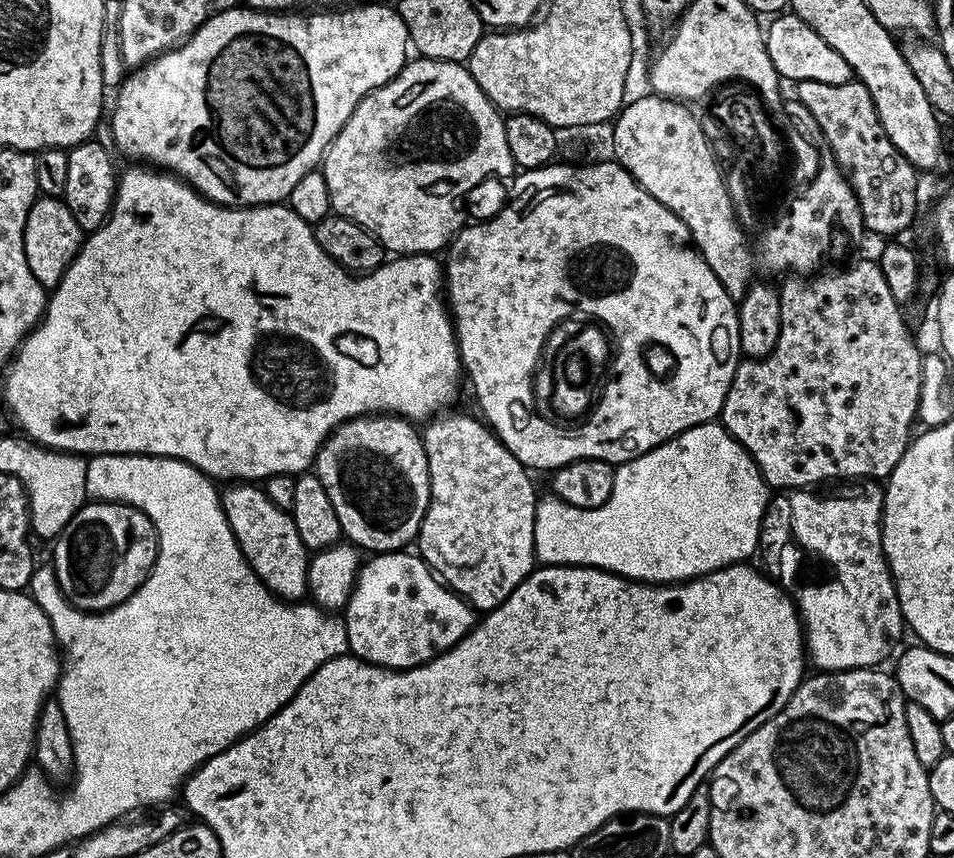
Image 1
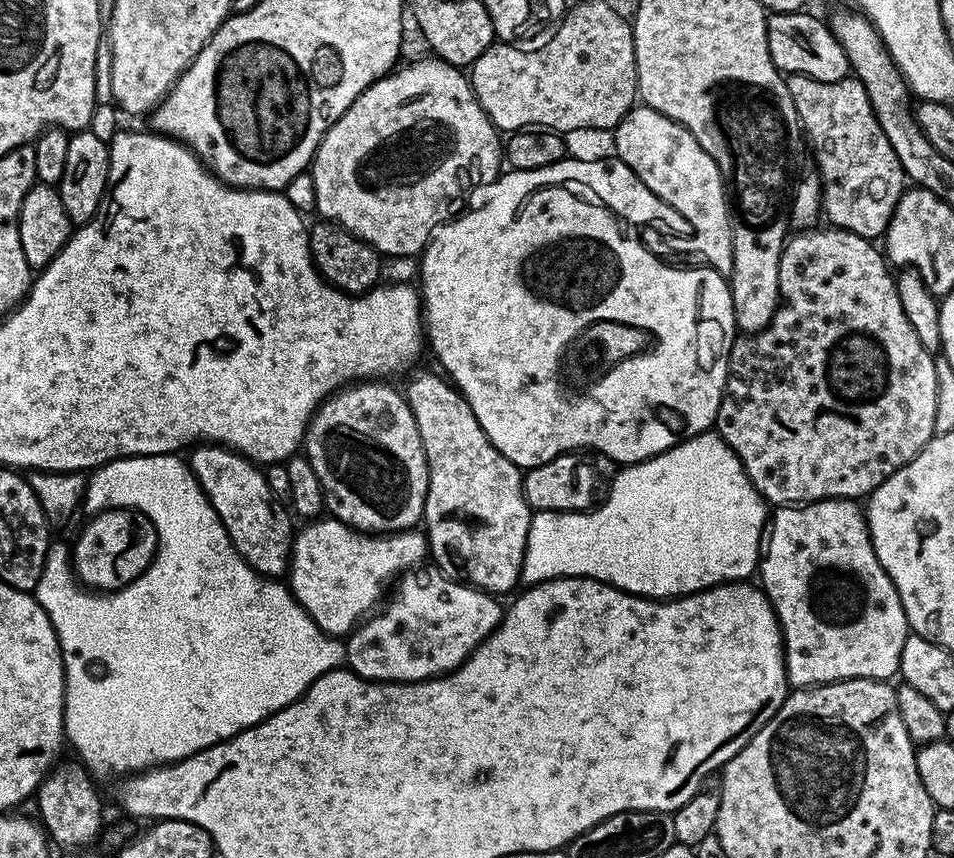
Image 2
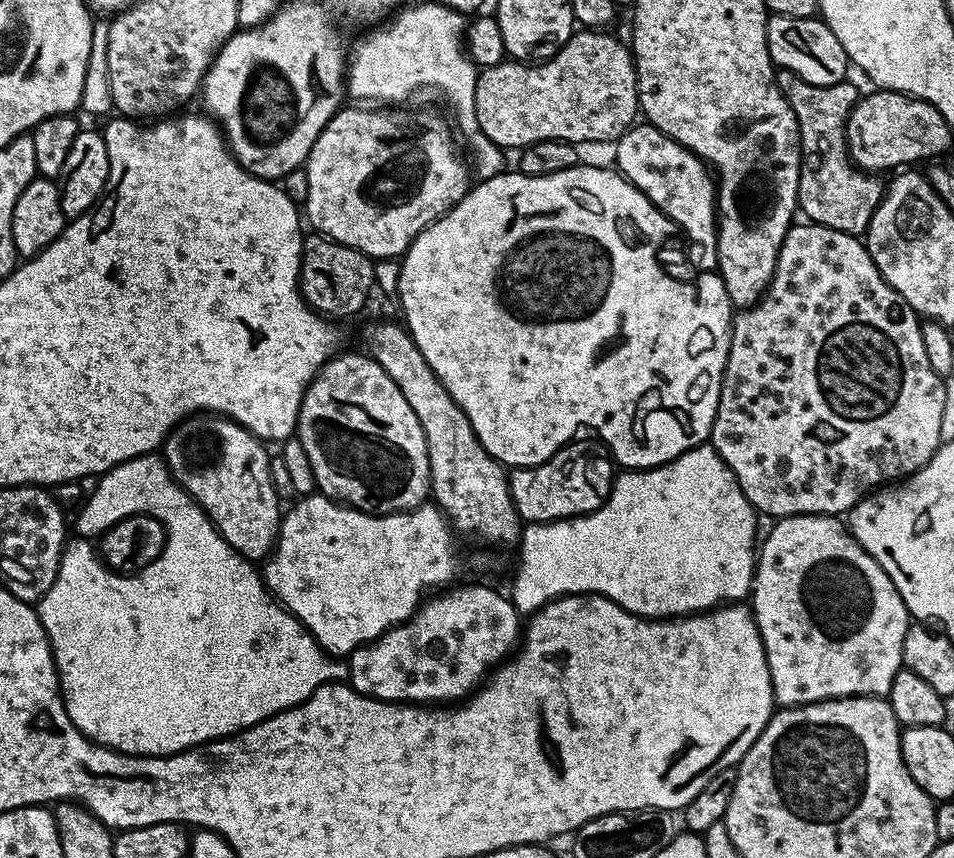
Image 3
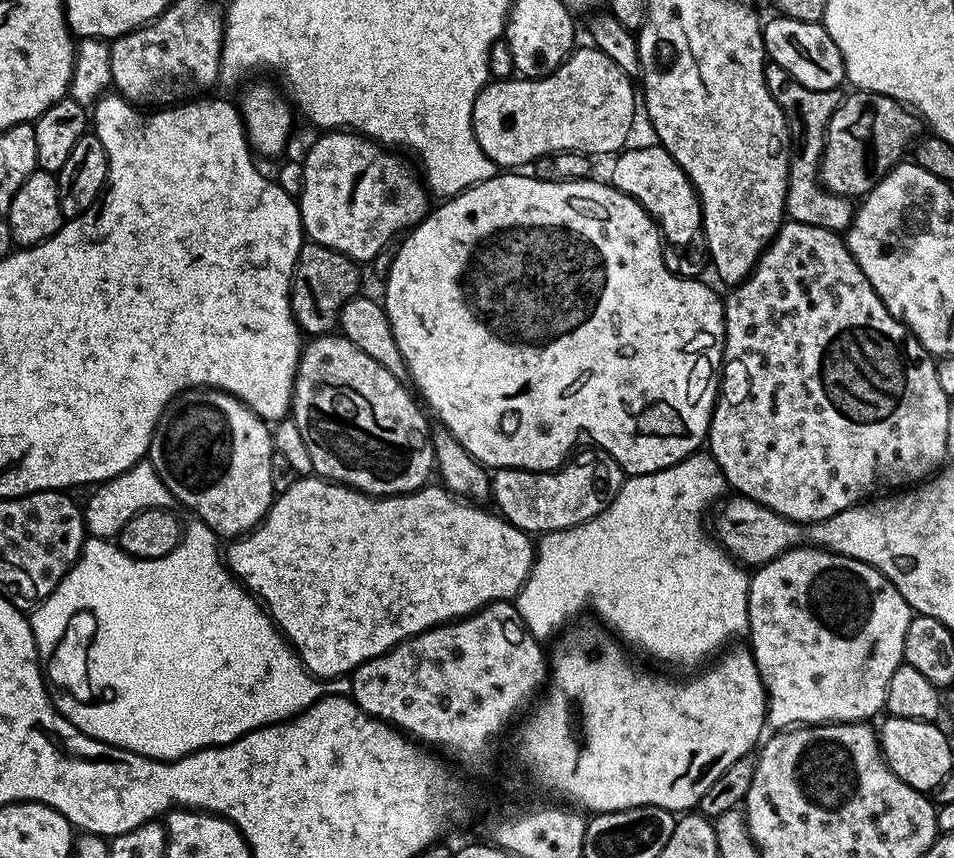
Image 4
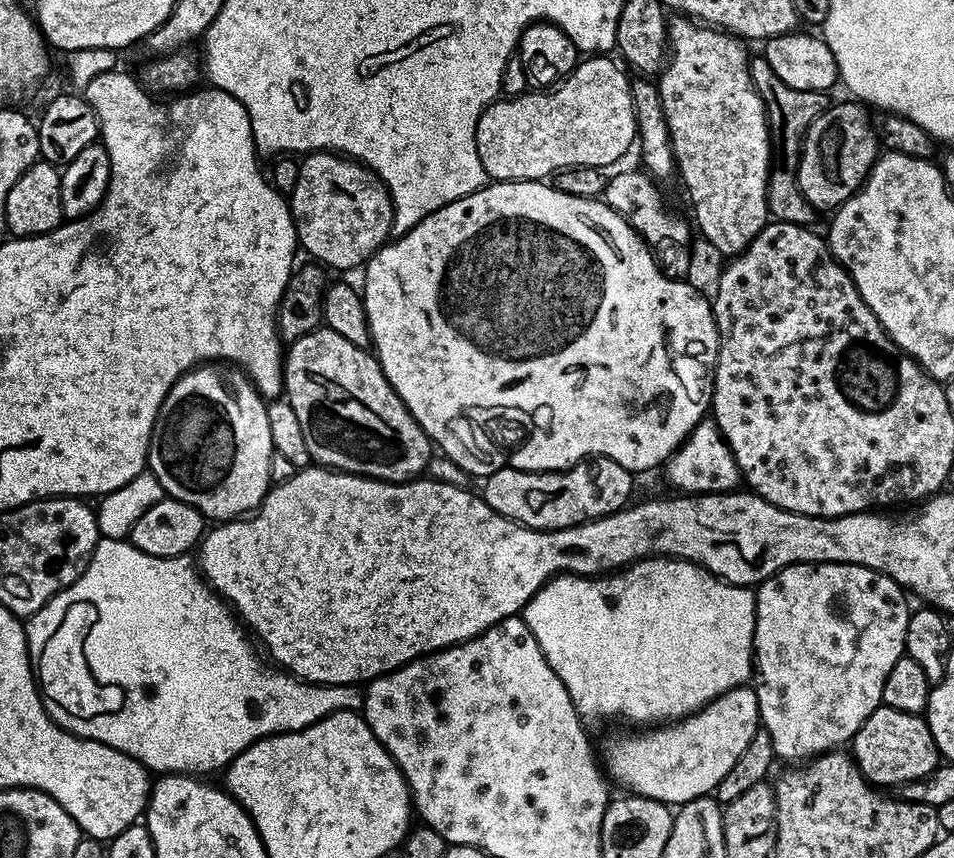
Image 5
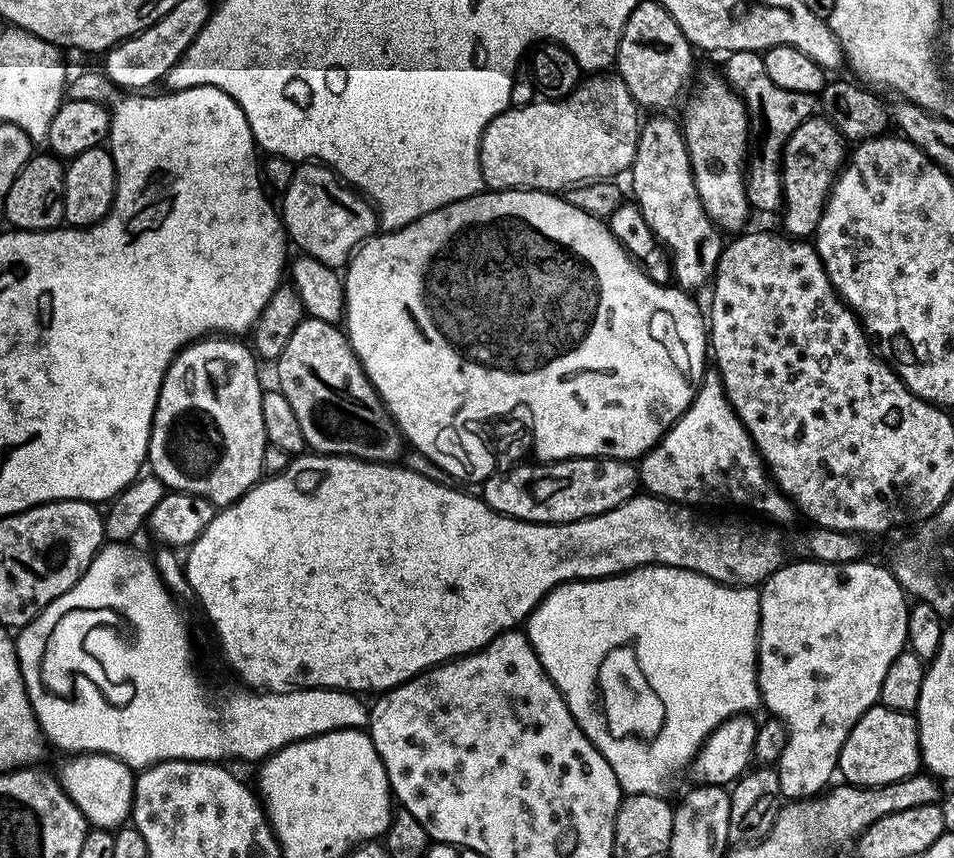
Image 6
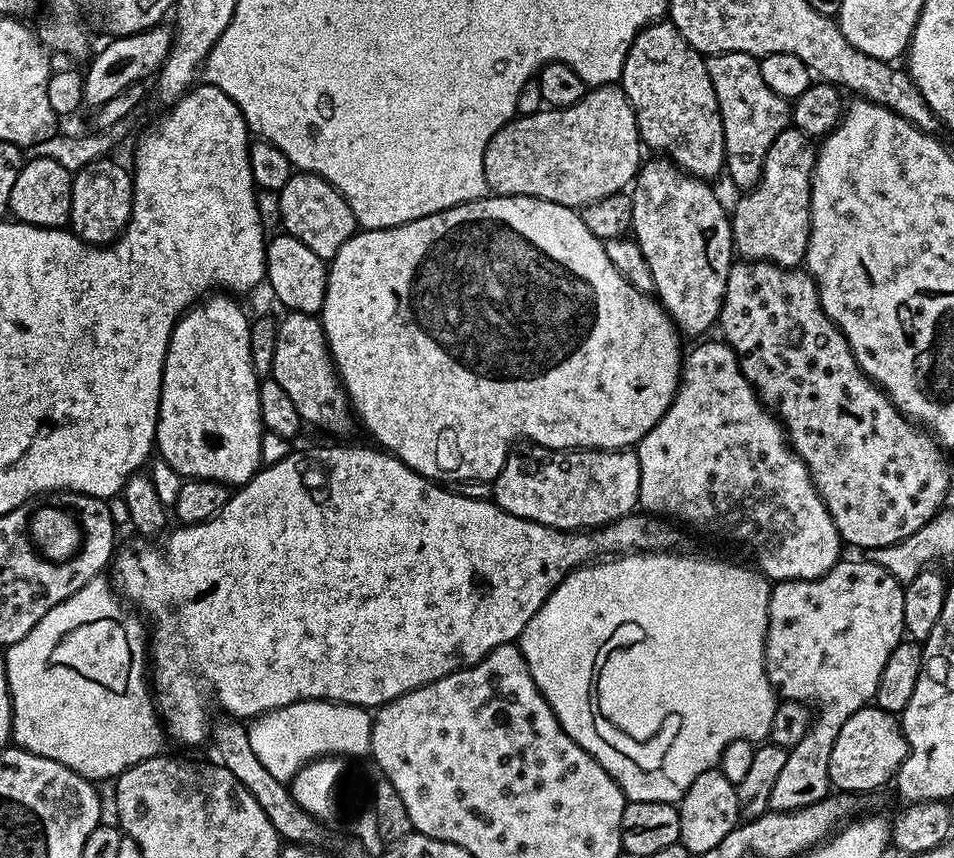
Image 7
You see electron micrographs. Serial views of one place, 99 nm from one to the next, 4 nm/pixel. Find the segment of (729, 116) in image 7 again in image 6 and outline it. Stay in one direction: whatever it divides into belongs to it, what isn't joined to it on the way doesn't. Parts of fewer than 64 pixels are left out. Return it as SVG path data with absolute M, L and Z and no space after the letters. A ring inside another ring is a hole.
M742 50L729 52L724 64L723 79L744 102L748 112L750 136L754 143L746 156L744 169L744 185L749 209L760 212L779 213L784 206L784 187L780 173L780 159L784 153L786 142L802 122L813 116L818 108L818 100L811 92L798 90L782 90L782 86L774 86L770 82L770 74L766 74L764 57L761 53Z

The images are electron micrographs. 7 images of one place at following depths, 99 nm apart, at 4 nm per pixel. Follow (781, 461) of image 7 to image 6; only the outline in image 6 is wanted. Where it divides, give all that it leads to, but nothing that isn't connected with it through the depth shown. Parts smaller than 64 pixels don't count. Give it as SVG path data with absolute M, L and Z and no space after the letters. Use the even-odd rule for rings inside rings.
M708 370L704 373L700 387L696 389L696 397L690 406L670 426L670 430L639 461L638 480L645 493L660 496L663 500L674 500L677 504L701 506L700 504L741 504L752 512L761 512L769 516L769 521L788 520L794 516L794 505L772 479L768 465L760 457L760 451L754 446L746 426L732 409L724 383L719 371Z

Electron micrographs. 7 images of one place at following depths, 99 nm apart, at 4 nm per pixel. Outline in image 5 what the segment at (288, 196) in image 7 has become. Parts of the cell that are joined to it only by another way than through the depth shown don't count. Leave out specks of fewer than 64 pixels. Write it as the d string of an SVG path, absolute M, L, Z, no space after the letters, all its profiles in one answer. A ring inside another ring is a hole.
M309 152L299 165L298 182L290 194L299 247L329 269L359 269L367 265L392 231L392 195L380 177L363 164L335 152Z

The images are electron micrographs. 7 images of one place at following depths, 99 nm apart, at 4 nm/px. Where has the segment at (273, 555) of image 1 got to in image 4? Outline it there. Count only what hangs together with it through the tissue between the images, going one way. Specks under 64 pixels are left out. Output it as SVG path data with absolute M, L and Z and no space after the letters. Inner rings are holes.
M193 388L174 396L164 409L156 423L147 459L177 505L185 504L195 519L215 530L217 537L239 538L245 532L251 532L268 515L272 506L274 493L270 482L270 458L273 451L269 425L252 413L237 396L216 388Z

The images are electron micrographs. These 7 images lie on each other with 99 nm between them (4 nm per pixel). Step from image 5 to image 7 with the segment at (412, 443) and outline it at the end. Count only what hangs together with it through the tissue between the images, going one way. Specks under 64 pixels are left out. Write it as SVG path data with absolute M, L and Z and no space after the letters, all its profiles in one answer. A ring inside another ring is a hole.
M288 312L285 317L278 324L278 346L274 346L271 379L276 380L294 401L294 406L298 406L298 414L305 425L313 424L324 432L333 432L336 438L348 438L352 420L354 424L354 409L328 352L323 324L315 315L306 312Z

